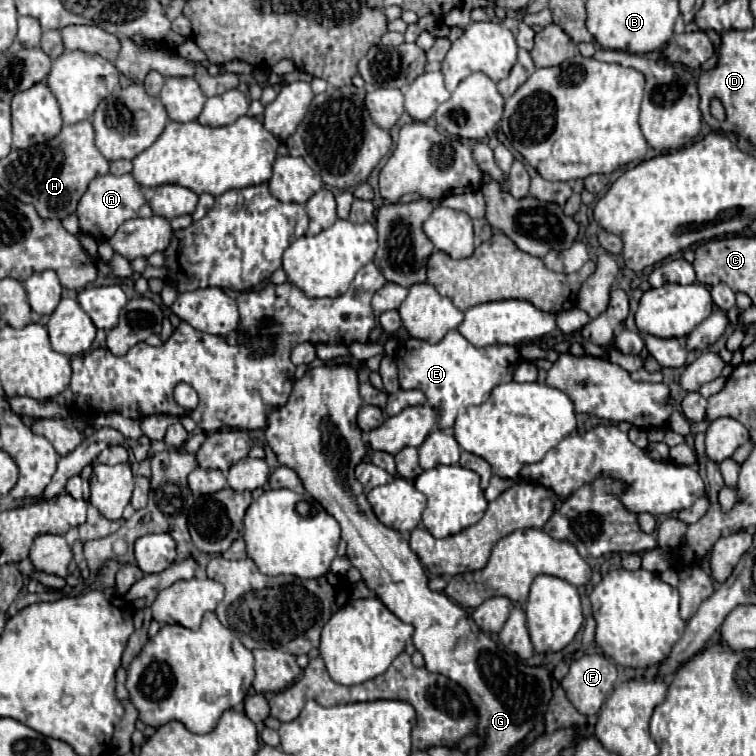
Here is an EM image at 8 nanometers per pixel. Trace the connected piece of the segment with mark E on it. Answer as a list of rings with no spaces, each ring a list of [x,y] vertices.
[[[449,331],[435,345],[421,339],[409,339],[403,343],[395,359],[401,389],[423,391],[427,403],[441,411],[441,423],[439,423],[441,427],[451,427],[457,413],[487,401],[491,389],[501,385],[503,379],[505,383],[509,383],[513,379],[513,371],[519,361],[521,357],[515,347],[505,345],[475,347],[459,331]]]

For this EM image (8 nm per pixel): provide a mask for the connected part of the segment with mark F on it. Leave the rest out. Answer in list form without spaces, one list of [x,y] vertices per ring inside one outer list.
[[[599,653],[575,659],[569,667],[569,673],[561,681],[569,701],[585,717],[593,717],[599,713],[607,695],[615,689],[615,683],[615,663]]]

